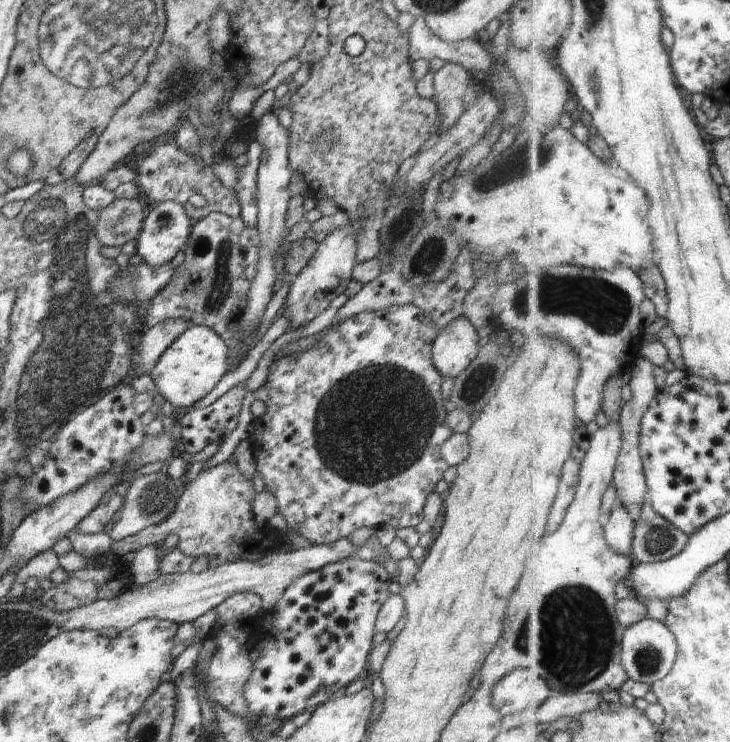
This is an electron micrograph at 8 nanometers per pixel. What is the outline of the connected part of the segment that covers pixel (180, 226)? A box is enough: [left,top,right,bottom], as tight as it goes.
[135,202,193,267]

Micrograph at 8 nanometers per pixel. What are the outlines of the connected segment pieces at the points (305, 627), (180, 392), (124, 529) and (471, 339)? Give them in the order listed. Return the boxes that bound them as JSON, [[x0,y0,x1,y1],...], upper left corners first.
[[244,556,391,722],[150,325,228,413],[109,471,182,540],[431,318,479,378]]

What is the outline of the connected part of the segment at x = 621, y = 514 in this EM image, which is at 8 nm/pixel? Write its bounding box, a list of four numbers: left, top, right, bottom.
[605,500,637,556]

